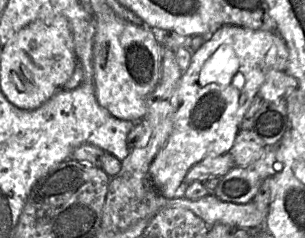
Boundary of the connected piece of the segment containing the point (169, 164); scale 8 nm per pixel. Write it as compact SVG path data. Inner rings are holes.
M226 24L217 29L197 50L192 52L190 65L183 71L175 90L176 110L171 135L151 163L150 177L164 198L173 198L184 183L190 168L205 158L217 157L230 152L246 110L270 69L285 71L289 52L277 32L254 30Z

